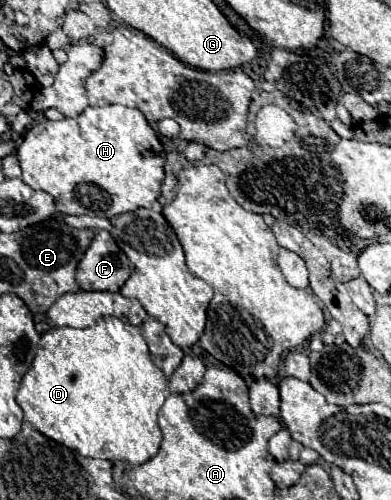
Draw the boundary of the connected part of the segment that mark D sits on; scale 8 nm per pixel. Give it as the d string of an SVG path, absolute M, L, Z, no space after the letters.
M107 317L87 329L57 327L43 333L37 355L17 391L17 403L25 413L25 421L29 421L41 435L79 451L83 457L141 465L159 451L161 431L157 413L167 395L167 377L151 361L141 331L117 317Z

